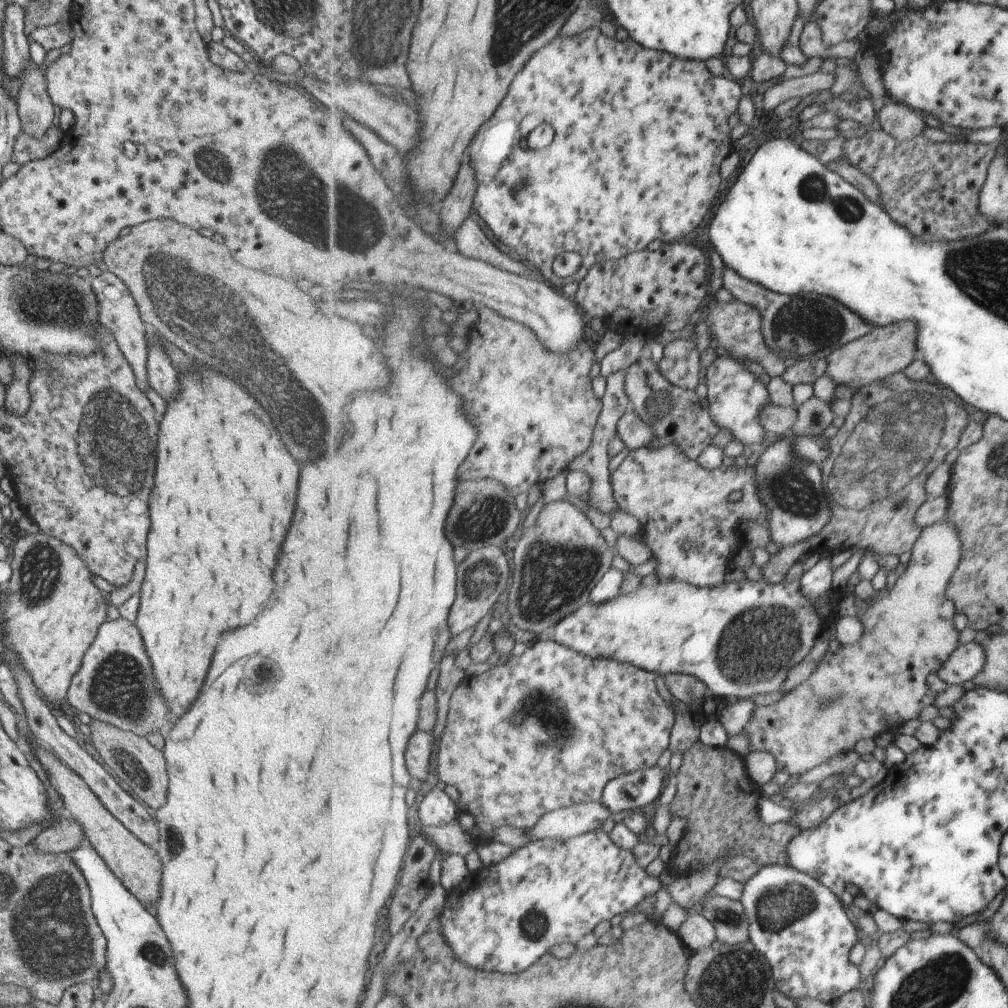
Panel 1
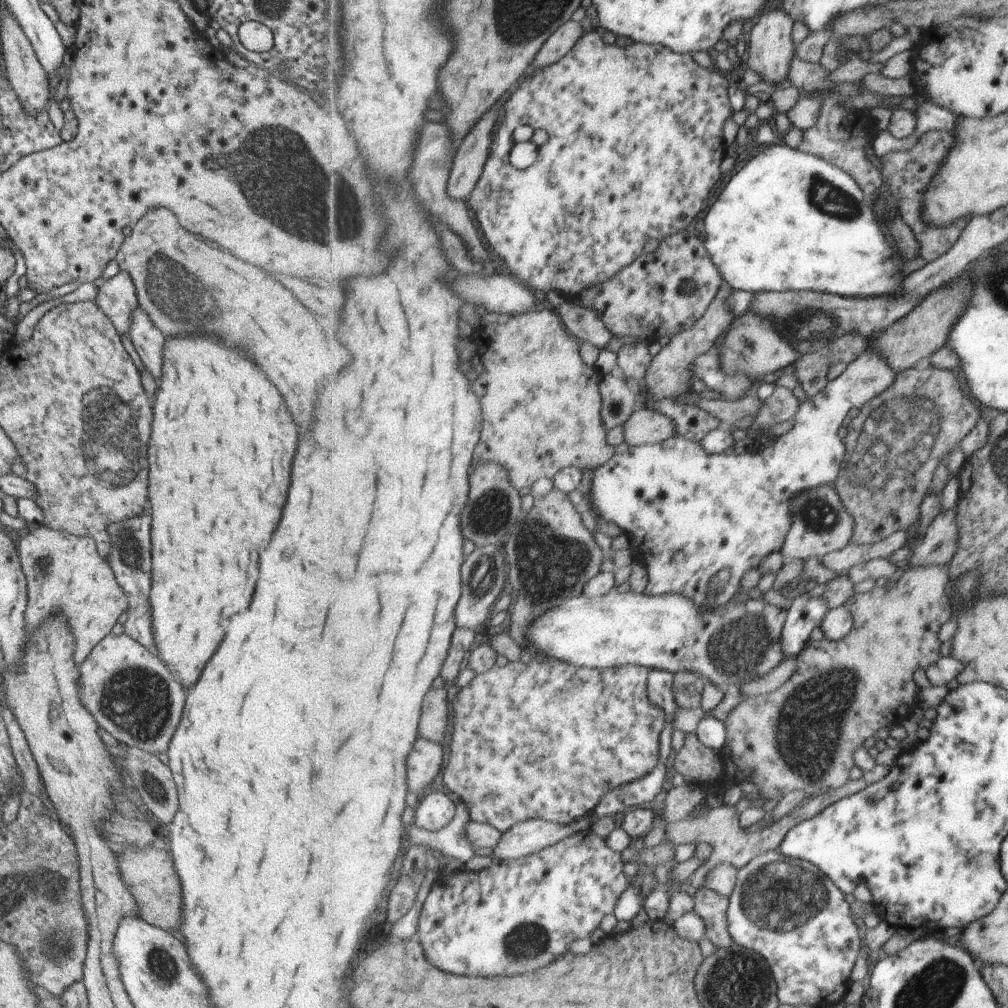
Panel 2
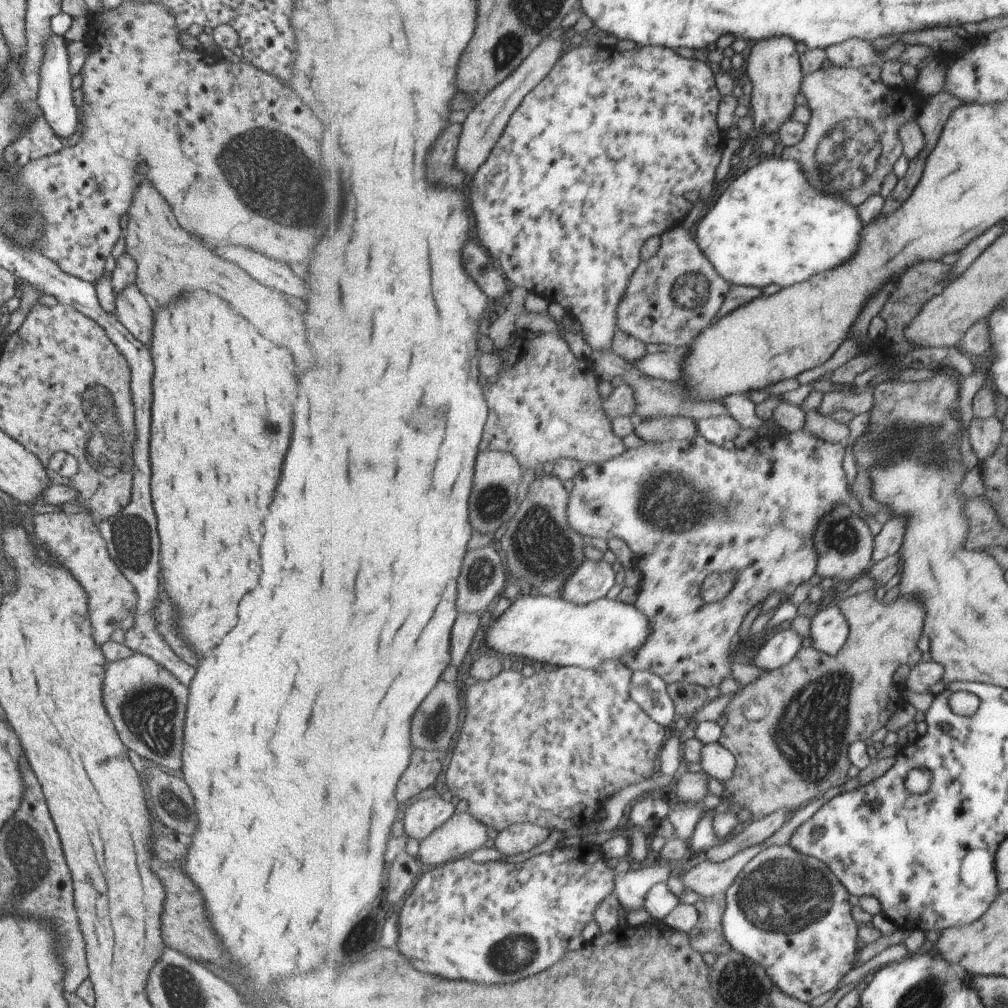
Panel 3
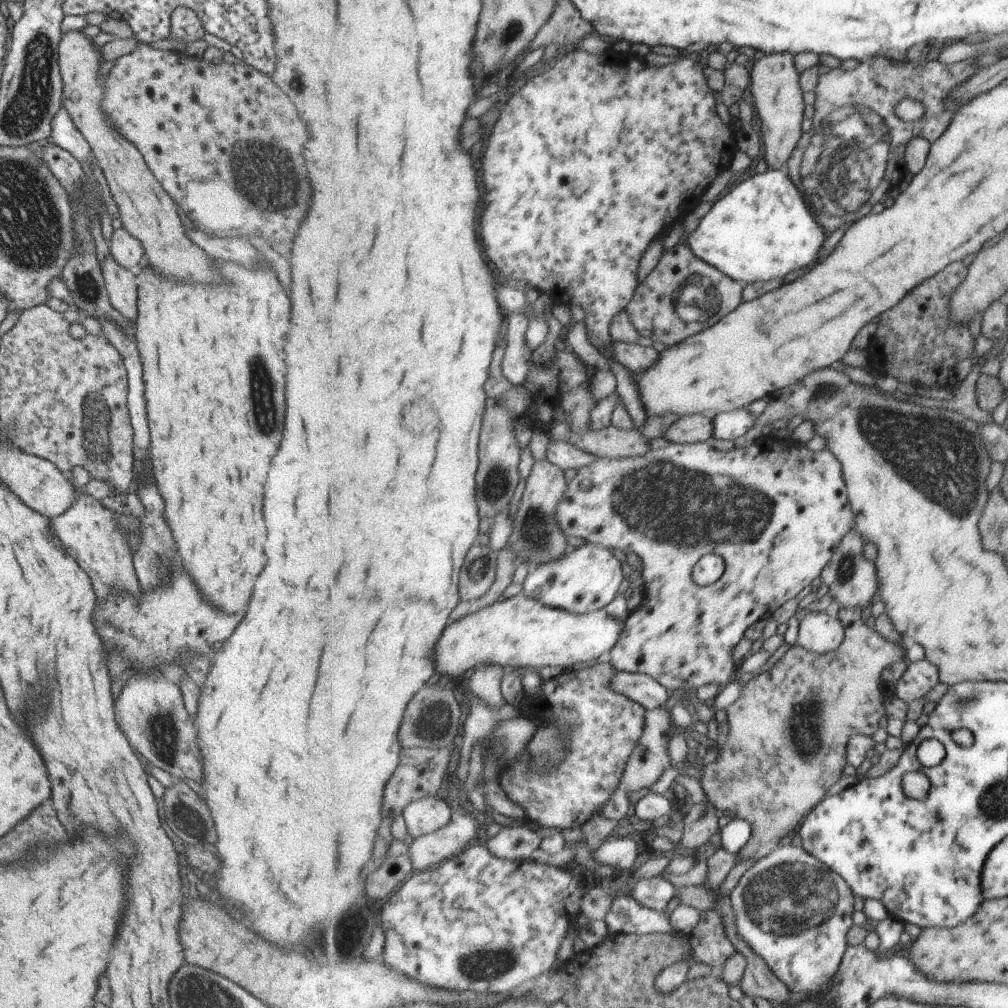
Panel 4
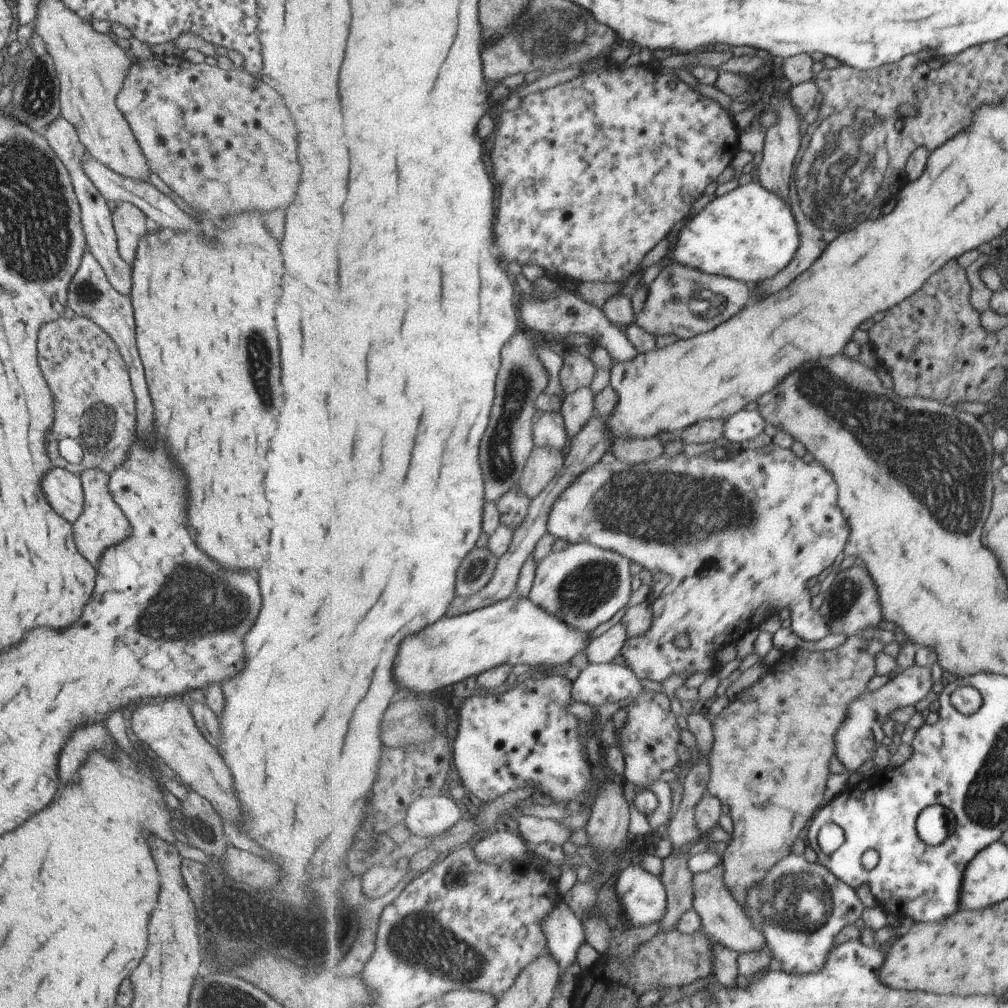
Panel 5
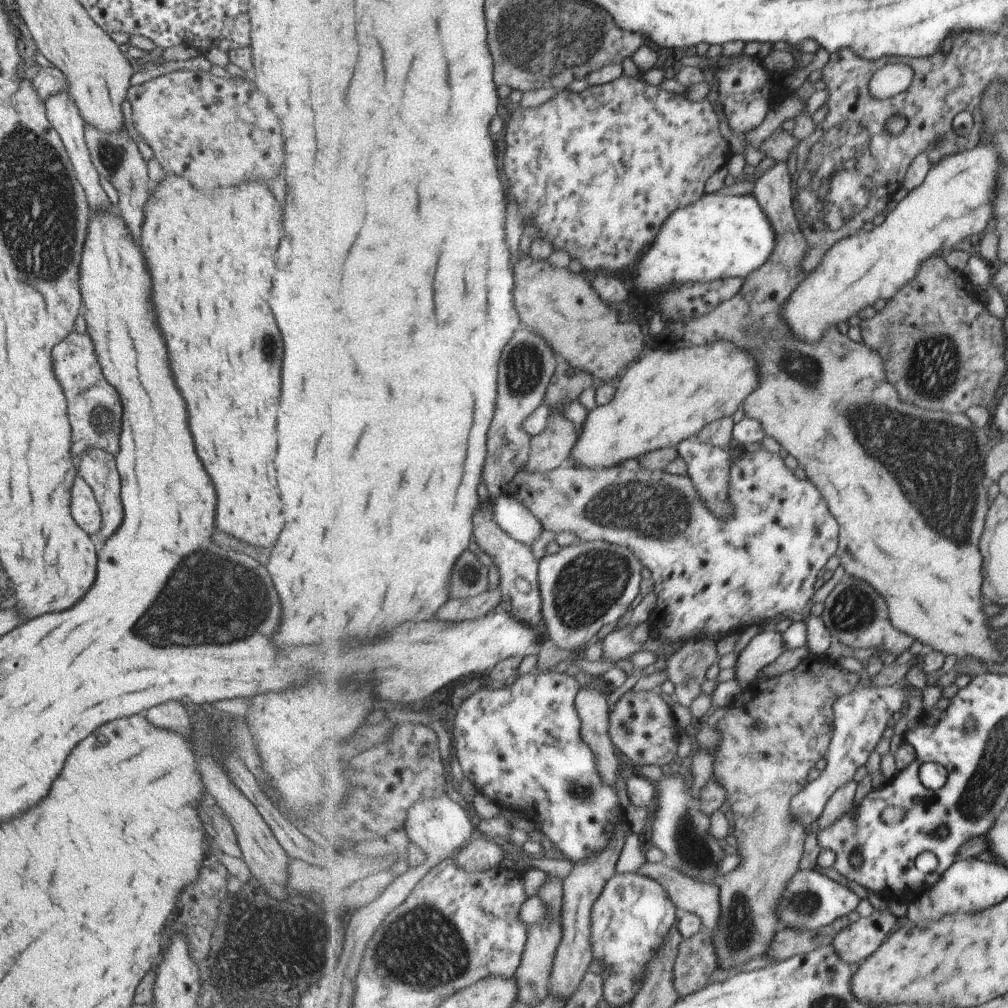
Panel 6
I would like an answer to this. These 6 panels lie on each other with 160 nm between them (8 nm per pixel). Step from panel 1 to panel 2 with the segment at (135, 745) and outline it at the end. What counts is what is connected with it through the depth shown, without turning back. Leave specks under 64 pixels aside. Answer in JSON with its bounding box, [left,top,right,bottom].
[119,747,177,824]

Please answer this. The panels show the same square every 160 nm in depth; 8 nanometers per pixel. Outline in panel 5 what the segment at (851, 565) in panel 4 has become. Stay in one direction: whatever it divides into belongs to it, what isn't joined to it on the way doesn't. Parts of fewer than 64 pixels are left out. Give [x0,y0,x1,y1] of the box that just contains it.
[819,566,883,638]

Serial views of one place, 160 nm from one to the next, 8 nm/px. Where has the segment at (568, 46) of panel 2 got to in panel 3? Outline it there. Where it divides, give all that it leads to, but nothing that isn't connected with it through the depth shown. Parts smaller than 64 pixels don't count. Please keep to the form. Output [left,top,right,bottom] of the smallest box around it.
[457,39,563,174]

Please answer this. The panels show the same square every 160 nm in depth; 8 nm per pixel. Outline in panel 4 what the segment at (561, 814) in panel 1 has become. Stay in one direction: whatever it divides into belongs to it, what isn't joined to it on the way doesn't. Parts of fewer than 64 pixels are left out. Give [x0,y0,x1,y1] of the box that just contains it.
[487,822,543,862]

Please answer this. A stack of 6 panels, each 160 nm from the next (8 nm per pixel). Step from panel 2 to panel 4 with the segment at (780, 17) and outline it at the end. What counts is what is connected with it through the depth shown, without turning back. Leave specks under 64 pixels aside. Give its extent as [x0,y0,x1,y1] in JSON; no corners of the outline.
[749,53,805,170]

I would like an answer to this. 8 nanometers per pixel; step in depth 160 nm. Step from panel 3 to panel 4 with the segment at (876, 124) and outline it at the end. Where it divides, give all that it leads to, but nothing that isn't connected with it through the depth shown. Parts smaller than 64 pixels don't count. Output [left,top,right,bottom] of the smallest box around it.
[785,57,983,234]

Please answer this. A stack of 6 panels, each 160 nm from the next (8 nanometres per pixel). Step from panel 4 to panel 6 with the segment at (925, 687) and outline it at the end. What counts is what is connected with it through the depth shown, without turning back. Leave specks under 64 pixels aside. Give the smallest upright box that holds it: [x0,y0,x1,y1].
[791,682,910,828]

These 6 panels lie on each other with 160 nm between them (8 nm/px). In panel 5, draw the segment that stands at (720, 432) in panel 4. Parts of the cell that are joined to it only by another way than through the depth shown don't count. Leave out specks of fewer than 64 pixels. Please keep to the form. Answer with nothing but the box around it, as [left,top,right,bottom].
[725,409,767,446]

